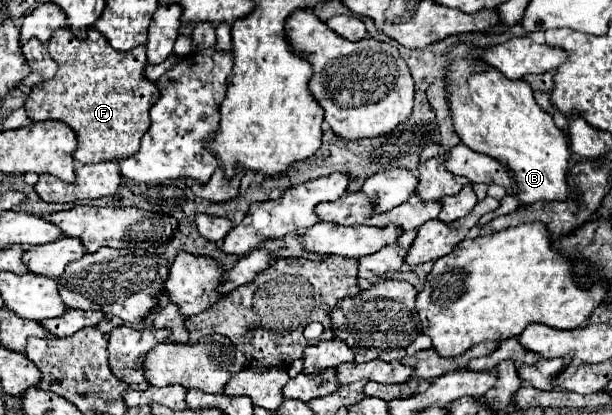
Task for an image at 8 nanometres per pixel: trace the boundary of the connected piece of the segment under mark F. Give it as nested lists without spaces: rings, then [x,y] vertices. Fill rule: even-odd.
[[[60,28],[52,34],[48,52],[56,60],[58,72],[52,80],[32,88],[26,96],[24,108],[28,118],[32,122],[60,120],[68,124],[78,140],[74,160],[82,164],[134,156],[140,148],[142,134],[150,126],[148,112],[160,98],[158,86],[142,78],[142,70],[146,68],[146,46],[118,52],[94,28],[88,30],[86,40],[78,40],[70,30]]]

